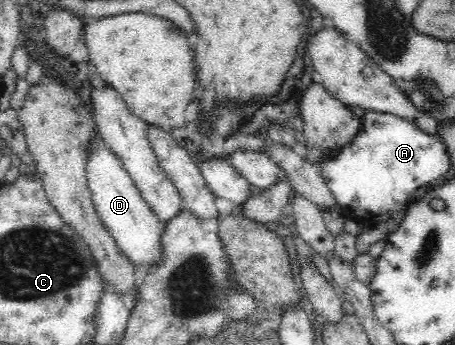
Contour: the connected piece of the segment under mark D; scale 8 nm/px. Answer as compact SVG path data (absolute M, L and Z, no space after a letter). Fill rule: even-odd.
M95 135L90 141L86 158L86 178L92 193L92 202L95 204L101 224L109 231L109 236L115 240L117 248L125 254L133 267L159 266L162 263L163 254L161 246L163 229L160 219L139 193L119 157L107 148L101 136Z

